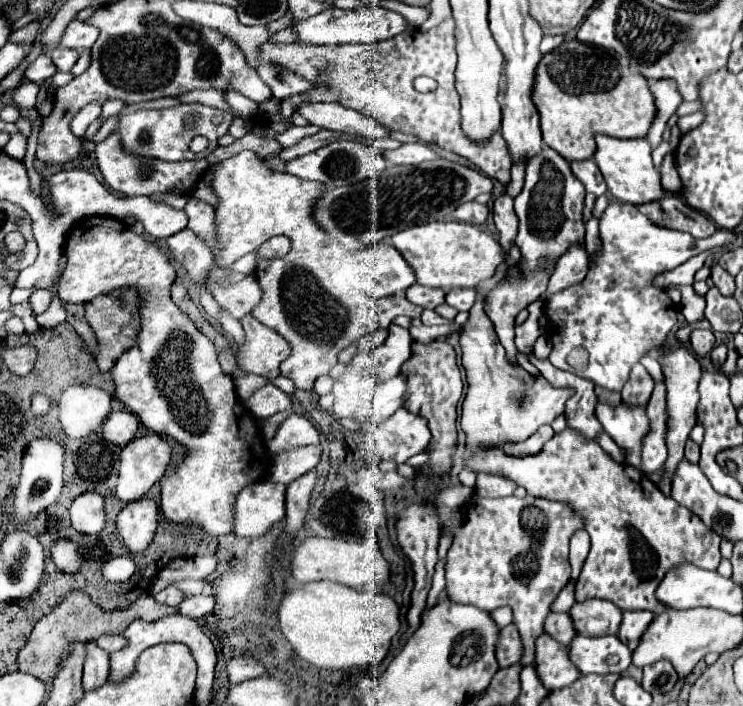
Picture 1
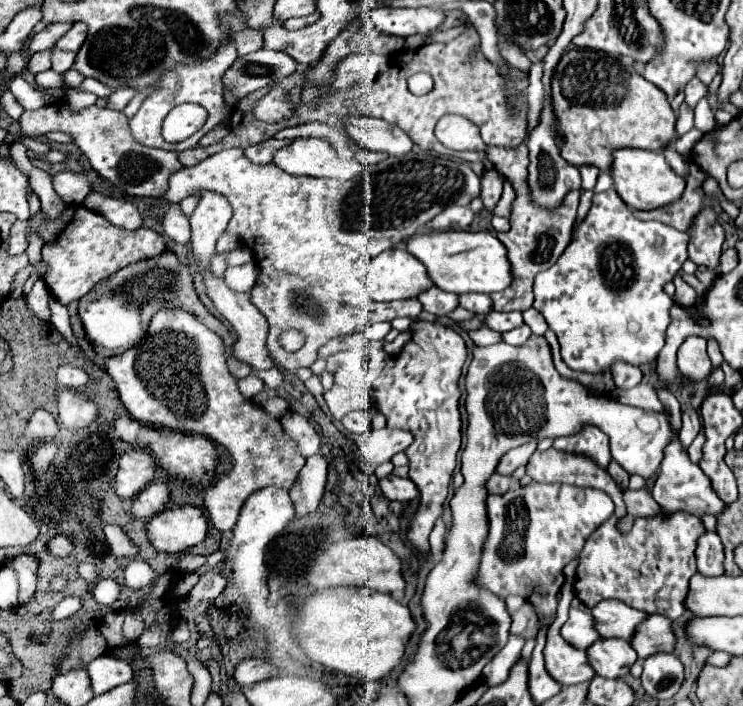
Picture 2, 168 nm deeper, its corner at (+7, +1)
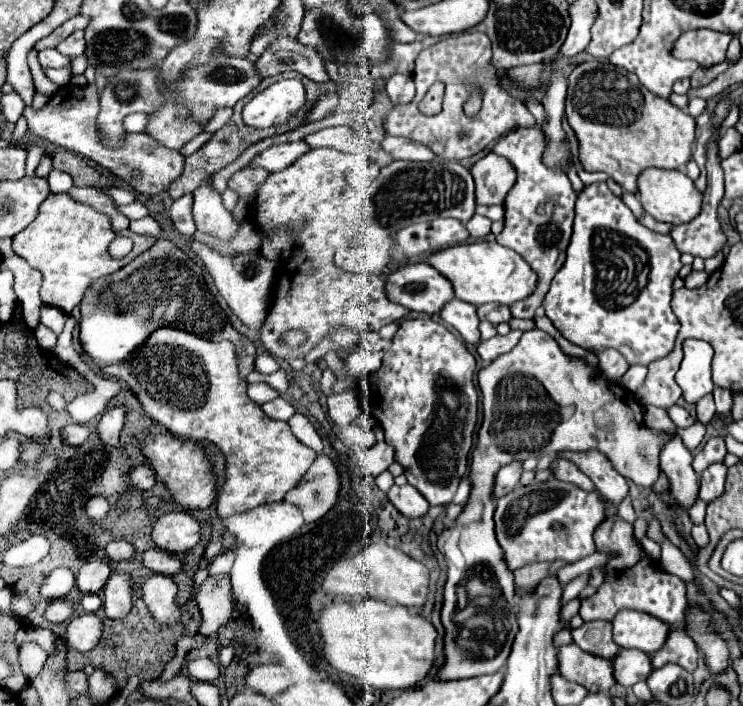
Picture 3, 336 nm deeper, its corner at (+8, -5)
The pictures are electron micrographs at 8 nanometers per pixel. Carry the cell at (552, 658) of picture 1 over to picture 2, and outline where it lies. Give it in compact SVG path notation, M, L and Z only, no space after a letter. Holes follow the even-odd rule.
M566 581L561 587L556 618L547 630L547 646L545 646L545 666L549 674L563 682L563 686L589 682L595 678L595 670L589 666L589 658L585 650L571 646L561 634L561 626L568 620L568 612L573 600L573 582Z

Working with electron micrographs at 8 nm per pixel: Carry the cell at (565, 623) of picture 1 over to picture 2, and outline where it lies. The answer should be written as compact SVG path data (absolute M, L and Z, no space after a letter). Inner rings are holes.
M569 608L569 620L561 628L561 636L581 650L587 650L591 644L601 640L599 632L595 630L595 618L589 614L589 610L581 612L577 608Z

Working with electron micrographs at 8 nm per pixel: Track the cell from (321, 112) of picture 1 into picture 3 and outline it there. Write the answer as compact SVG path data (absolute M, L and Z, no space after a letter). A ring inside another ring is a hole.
M384 136L380 142L380 148L388 152L394 160L416 160L416 162L426 162L434 158L434 152L414 140L400 138L400 136Z

